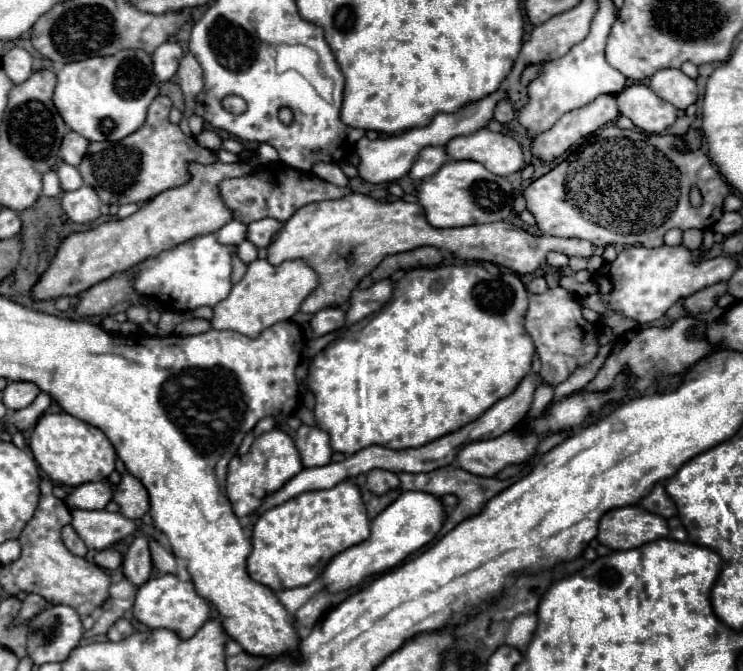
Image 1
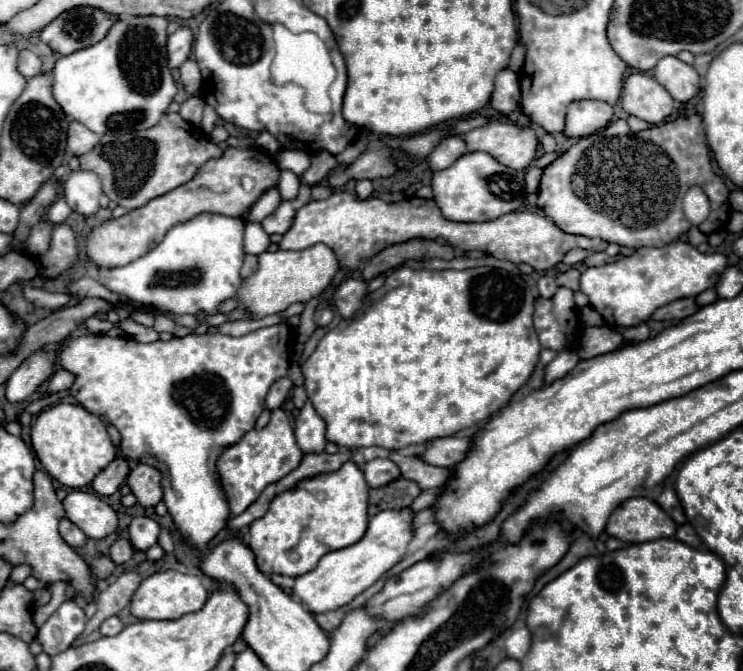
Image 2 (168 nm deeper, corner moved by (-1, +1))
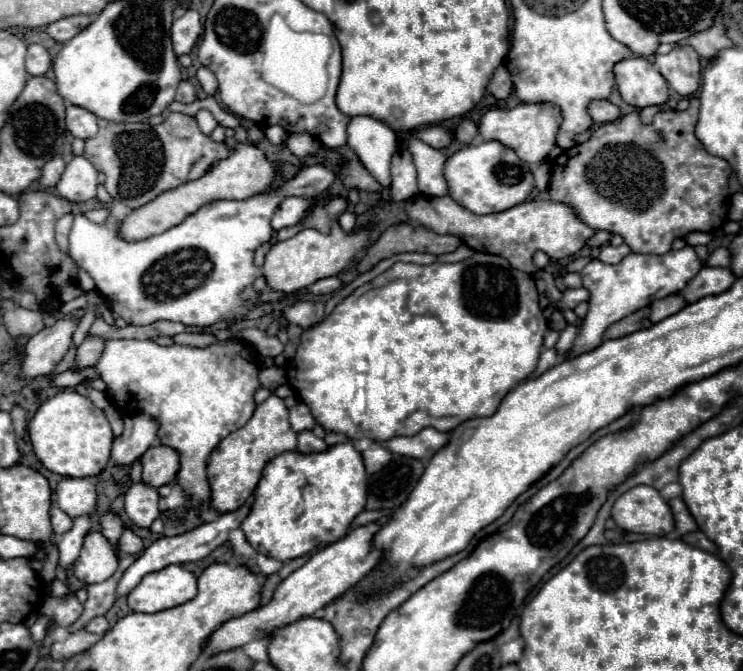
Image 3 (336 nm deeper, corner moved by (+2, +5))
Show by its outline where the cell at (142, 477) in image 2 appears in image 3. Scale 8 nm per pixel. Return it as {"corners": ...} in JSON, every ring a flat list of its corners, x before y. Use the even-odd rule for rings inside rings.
{"corners":[[166,445,150,447,142,459,142,481,150,487,162,487,172,483,178,473,178,453]]}

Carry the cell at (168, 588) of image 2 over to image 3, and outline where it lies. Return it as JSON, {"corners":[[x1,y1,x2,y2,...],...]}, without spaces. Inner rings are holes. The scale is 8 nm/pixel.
{"corners":[[168,565,162,571,148,573,128,595,128,605,138,613,158,613,192,601,198,593,194,573,182,565]]}

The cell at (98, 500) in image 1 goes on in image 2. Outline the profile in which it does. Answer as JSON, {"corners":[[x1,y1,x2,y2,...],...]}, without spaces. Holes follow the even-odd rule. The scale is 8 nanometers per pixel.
{"corners":[[117,455,95,479,93,479,93,489,99,495,113,495,127,479,129,475,129,463,125,455]]}

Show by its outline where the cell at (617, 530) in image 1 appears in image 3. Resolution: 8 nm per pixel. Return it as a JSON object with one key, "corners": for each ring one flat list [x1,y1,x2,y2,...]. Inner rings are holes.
{"corners":[[648,485,622,493,612,505,612,519,620,529,644,535,666,535,674,529,670,505]]}

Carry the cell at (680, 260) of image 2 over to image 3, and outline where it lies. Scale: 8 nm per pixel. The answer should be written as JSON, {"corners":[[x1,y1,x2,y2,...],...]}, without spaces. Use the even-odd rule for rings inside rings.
{"corners":[[686,245,678,251,668,251,666,255,640,255,640,253,631,252,617,265,606,265,598,259,592,259,580,273,582,285,590,293,590,309,586,315,586,321,582,321,582,327,576,335,572,353,580,355,586,353,594,347,598,347,602,341,602,333,608,325,632,315,638,309,648,307,648,303,656,299,664,299,668,295,680,293,690,279,694,279,700,269,704,267,704,261,698,259,694,247]]}

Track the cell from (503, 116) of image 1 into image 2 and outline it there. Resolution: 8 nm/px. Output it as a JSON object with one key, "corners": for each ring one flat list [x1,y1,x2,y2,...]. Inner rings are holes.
{"corners":[[503,69,495,77,495,91,491,95,491,105,493,109,507,115,519,107,519,101,521,101,521,91,519,91,517,73,513,73,511,69]]}

